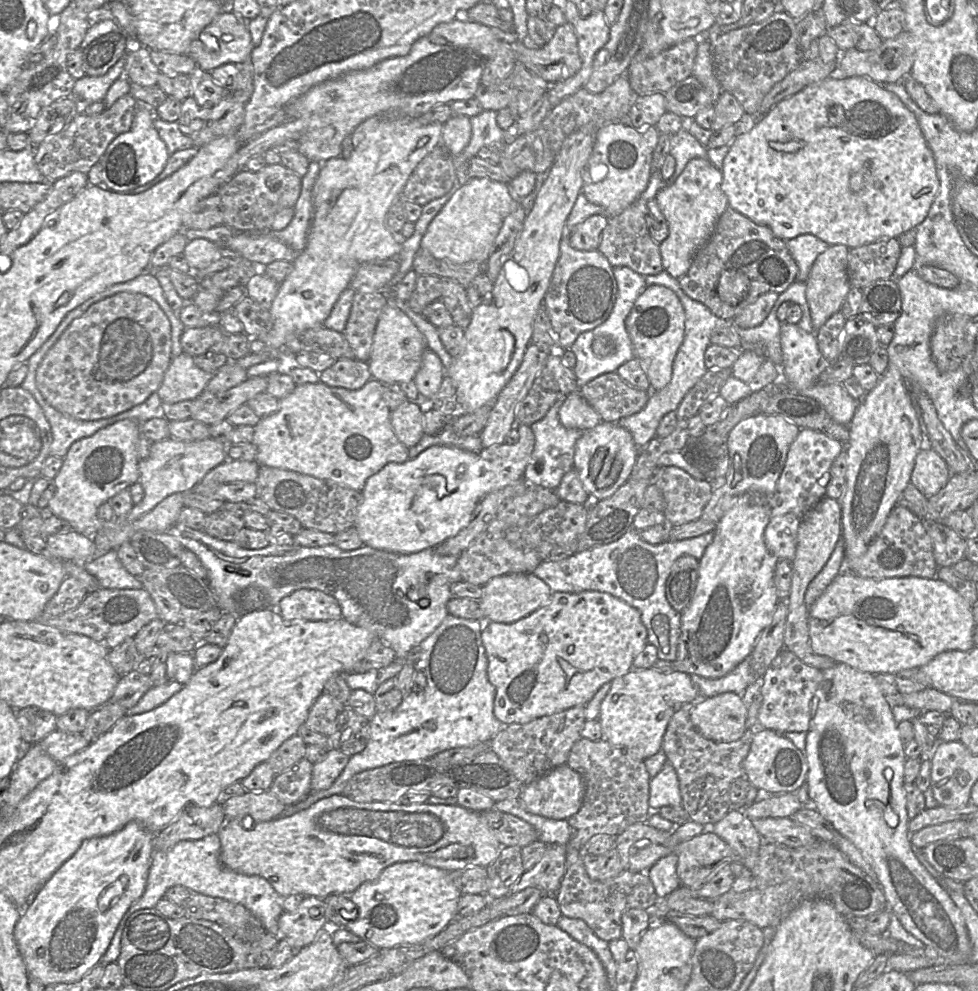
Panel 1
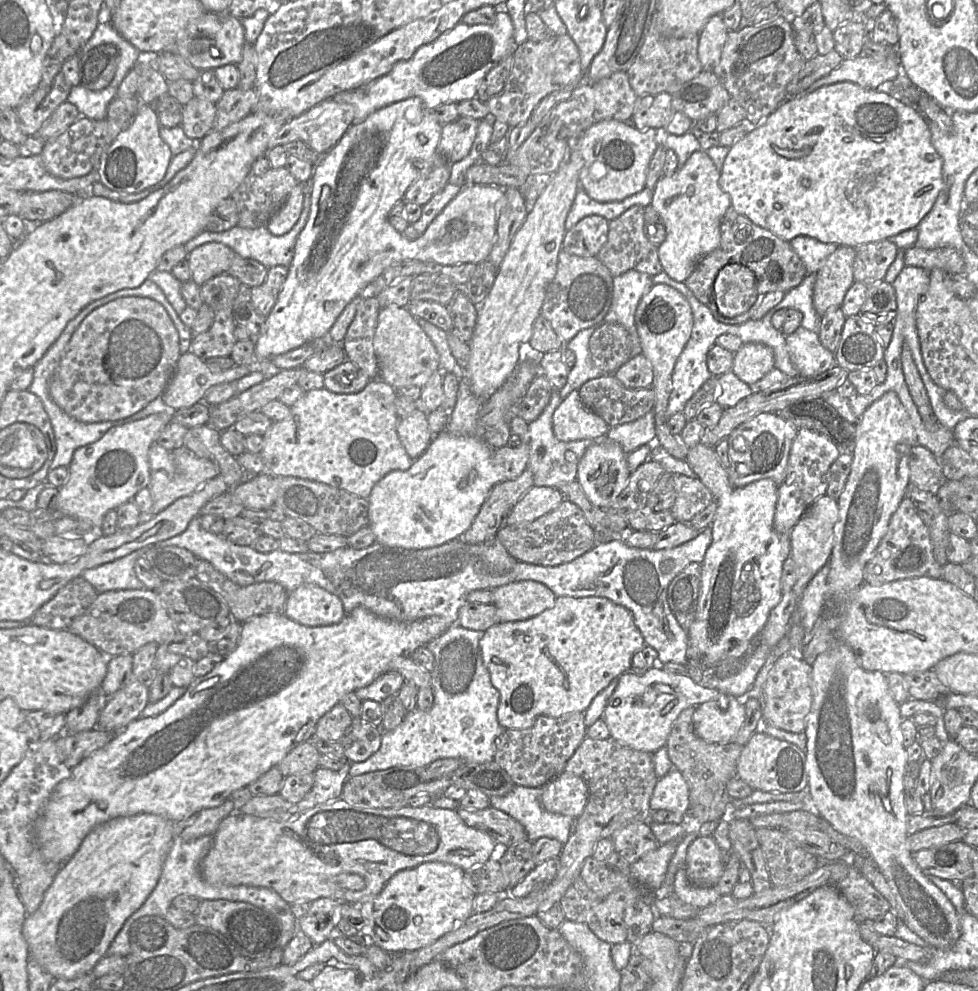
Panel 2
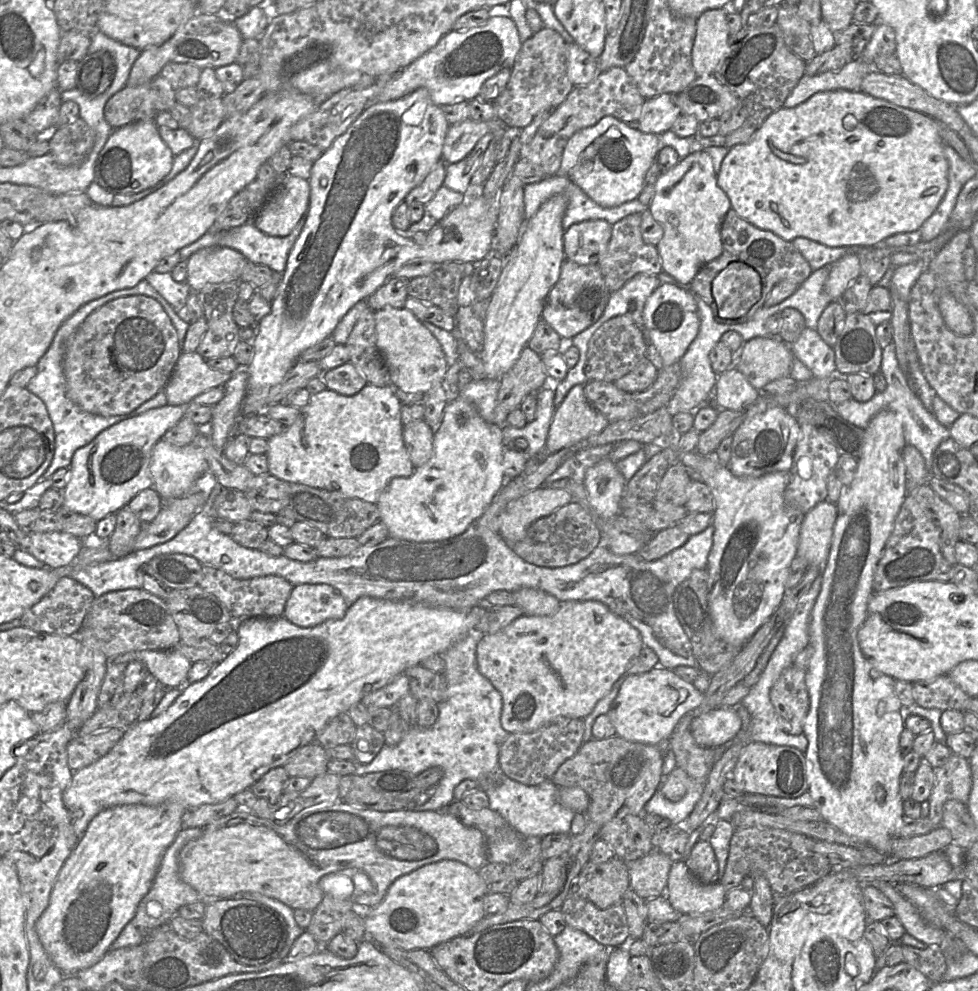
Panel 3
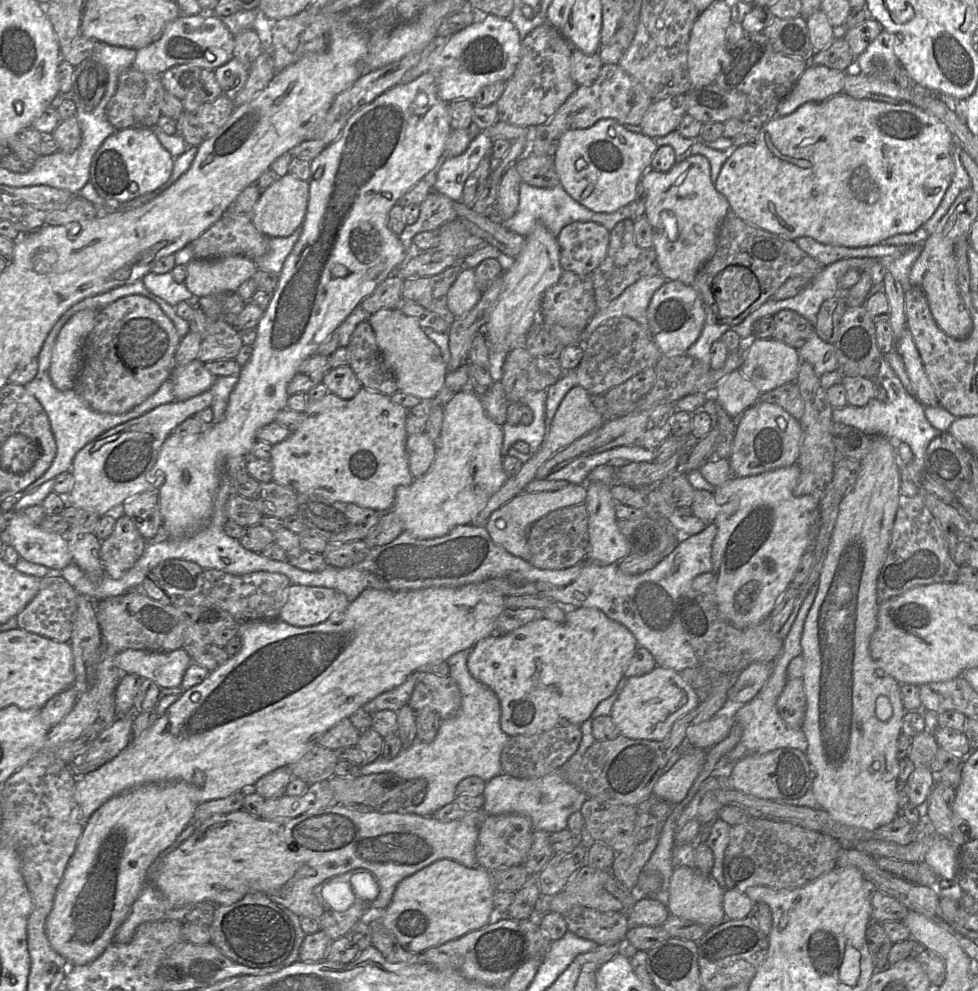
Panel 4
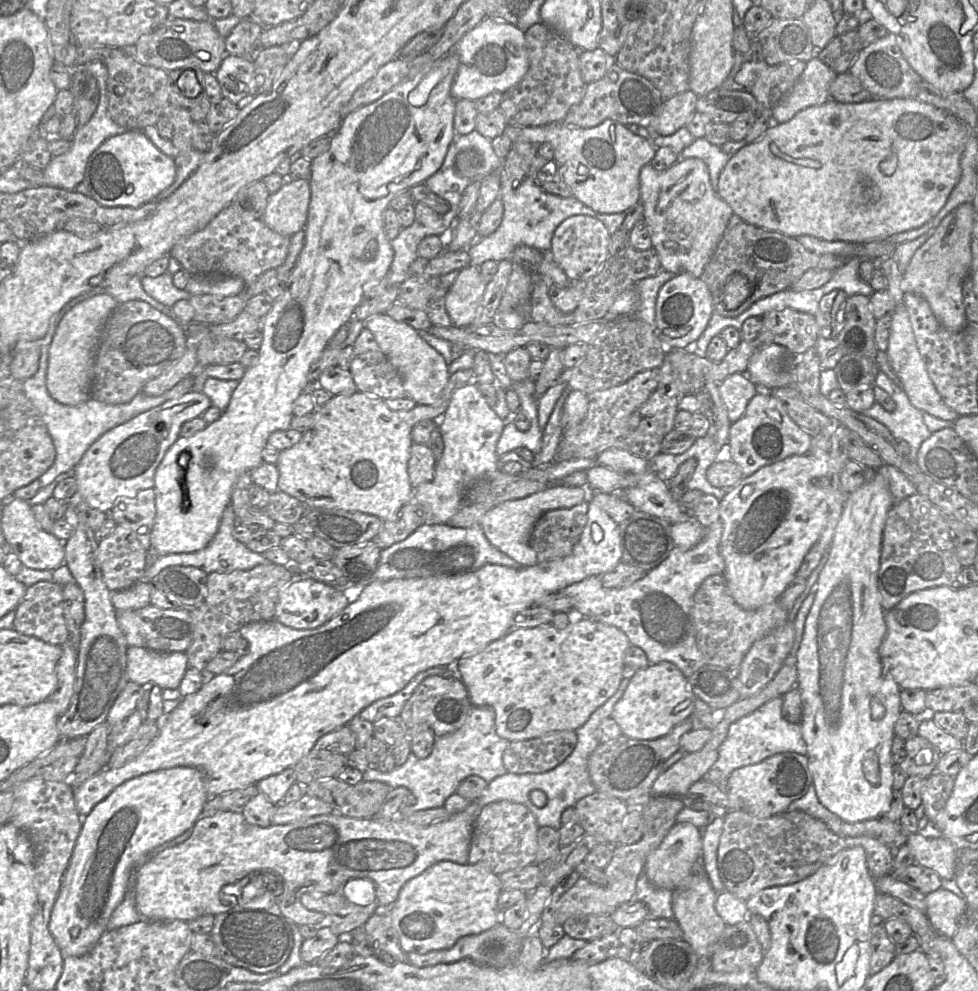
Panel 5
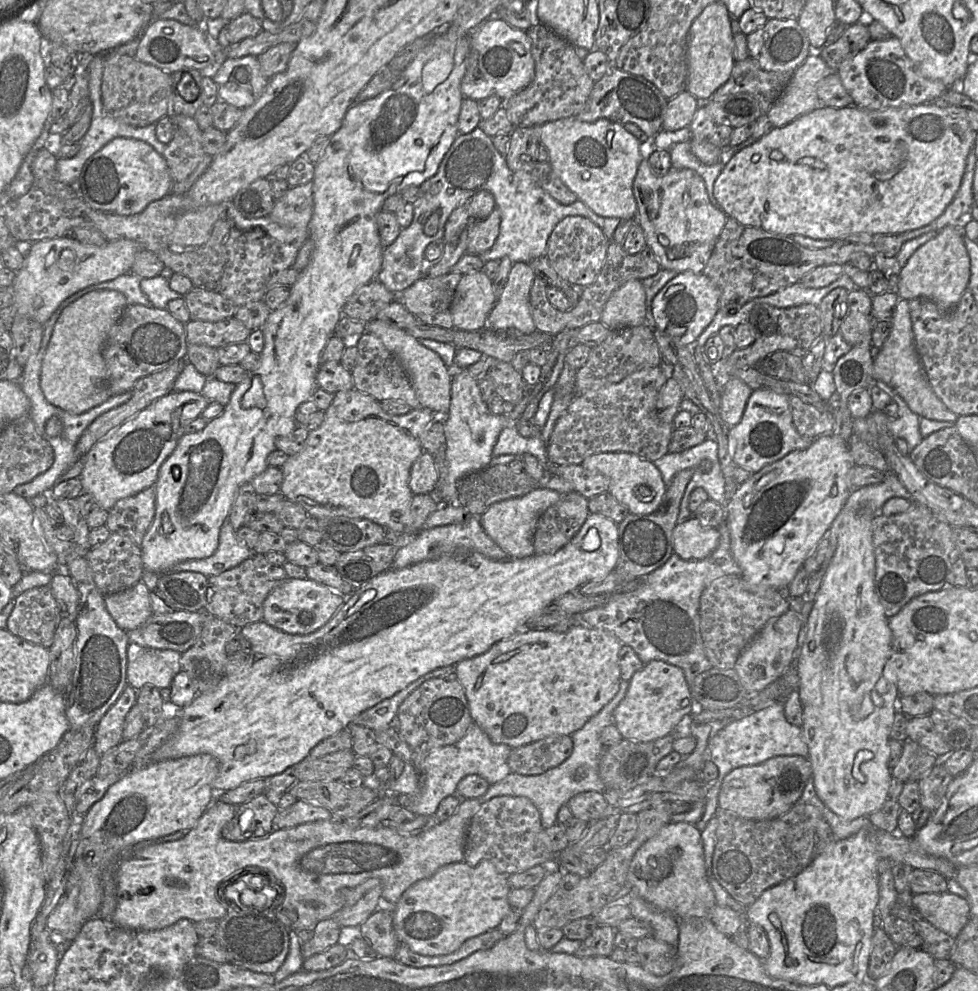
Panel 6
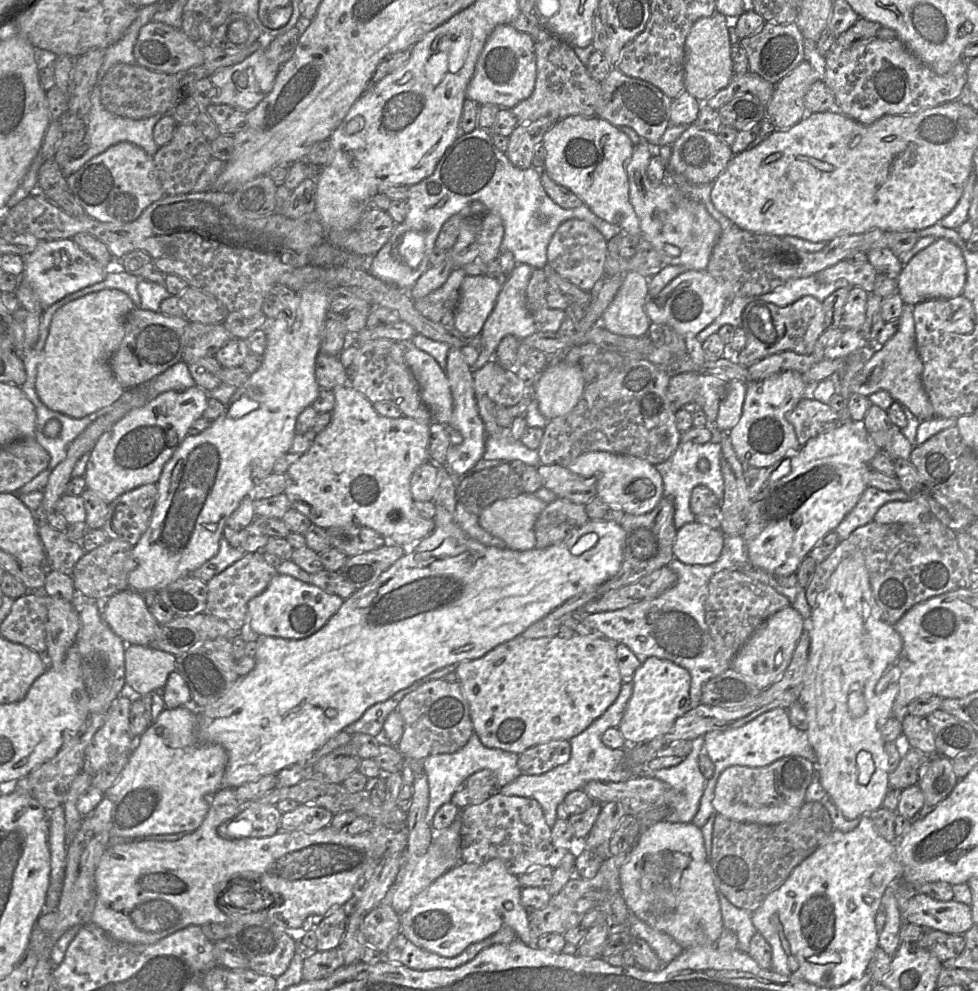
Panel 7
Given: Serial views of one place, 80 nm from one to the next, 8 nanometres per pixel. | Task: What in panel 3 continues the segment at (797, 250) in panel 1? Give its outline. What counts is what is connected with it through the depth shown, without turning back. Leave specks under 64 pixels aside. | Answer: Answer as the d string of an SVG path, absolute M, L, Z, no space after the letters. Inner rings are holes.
M797 237L792 243L807 260L812 271L831 265L847 254L857 253L859 249L854 247L828 247L805 237Z

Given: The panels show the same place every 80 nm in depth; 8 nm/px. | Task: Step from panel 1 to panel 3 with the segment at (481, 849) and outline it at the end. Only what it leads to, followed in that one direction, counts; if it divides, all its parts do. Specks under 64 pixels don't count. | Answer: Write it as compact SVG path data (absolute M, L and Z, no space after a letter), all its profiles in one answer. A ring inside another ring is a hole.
M342 801L304 809L284 824L262 819L247 809L238 809L203 830L203 834L188 842L180 852L180 875L184 882L202 896L231 898L238 893L260 893L277 899L292 909L314 911L325 894L350 898L352 902L375 907L382 902L392 883L399 877L422 866L441 860L456 860L474 870L487 861L486 836L477 828L467 827L445 810L399 810L380 812L351 806ZM358 869L369 876L370 892L351 895L350 891L331 888L325 892L320 880L342 870Z

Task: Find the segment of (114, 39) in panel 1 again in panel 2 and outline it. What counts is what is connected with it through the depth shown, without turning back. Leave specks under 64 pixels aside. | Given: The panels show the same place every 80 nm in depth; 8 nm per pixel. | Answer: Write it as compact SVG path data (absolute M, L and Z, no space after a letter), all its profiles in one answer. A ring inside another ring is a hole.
M100 44L89 51L79 51L79 84L92 91L106 88L114 78L117 63L119 61L119 50L114 44Z

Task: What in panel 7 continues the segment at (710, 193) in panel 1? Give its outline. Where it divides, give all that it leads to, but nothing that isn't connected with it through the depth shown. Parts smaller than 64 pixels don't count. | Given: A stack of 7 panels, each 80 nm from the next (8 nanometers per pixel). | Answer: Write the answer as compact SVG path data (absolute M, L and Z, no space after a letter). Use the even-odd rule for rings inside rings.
M645 141L634 145L632 158L627 167L629 198L639 220L641 234L661 256L664 265L680 265L684 266L686 270L706 270L714 245L722 234L721 226L703 204L687 198L677 186L672 182L667 182L668 177L660 185L651 183L647 176L647 168L651 157L655 154L655 149Z

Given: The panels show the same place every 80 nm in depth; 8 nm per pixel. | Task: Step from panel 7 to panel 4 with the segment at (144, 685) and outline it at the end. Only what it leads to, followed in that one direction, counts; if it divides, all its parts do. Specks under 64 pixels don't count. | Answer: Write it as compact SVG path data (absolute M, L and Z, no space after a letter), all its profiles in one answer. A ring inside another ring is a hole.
M180 648L170 652L126 649L116 655L116 664L123 674L150 679L160 688L180 687L192 658Z

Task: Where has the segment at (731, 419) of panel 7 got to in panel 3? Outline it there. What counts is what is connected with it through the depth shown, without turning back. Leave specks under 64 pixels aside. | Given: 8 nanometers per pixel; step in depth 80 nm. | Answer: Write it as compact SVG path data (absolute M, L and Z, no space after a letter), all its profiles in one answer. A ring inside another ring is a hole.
M735 367L719 374L712 394L717 409L742 410L759 398L755 389Z

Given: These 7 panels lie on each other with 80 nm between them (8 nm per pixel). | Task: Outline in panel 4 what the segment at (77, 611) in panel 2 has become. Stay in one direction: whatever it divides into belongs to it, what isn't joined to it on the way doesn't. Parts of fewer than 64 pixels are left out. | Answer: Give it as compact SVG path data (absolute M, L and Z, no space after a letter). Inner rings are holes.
M61 575L42 578L36 596L17 615L18 628L58 642L69 643L78 595L79 593Z

